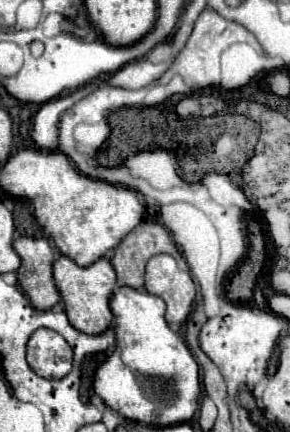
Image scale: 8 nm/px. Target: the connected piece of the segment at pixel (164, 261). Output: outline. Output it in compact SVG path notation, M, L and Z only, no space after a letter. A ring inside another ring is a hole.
M159 254L147 262L145 290L165 300L165 320L169 324L183 324L187 320L195 298L195 284L189 272L181 270L171 256Z

